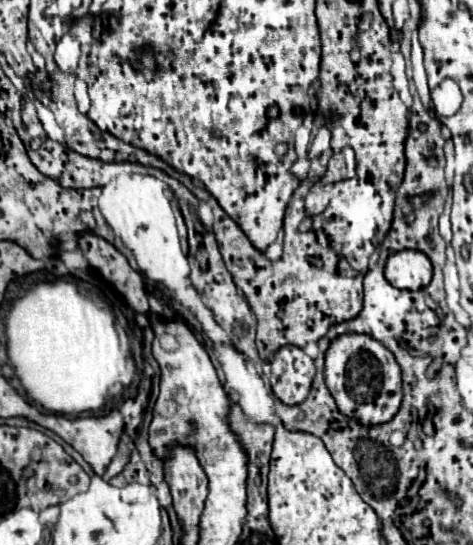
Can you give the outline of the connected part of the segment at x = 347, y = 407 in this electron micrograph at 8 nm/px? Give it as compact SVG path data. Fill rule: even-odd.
M344 333L330 343L326 351L324 377L332 397L338 403L340 413L344 413L346 417L354 417L364 425L390 421L400 409L400 367L390 349L386 349L380 341L366 333Z

